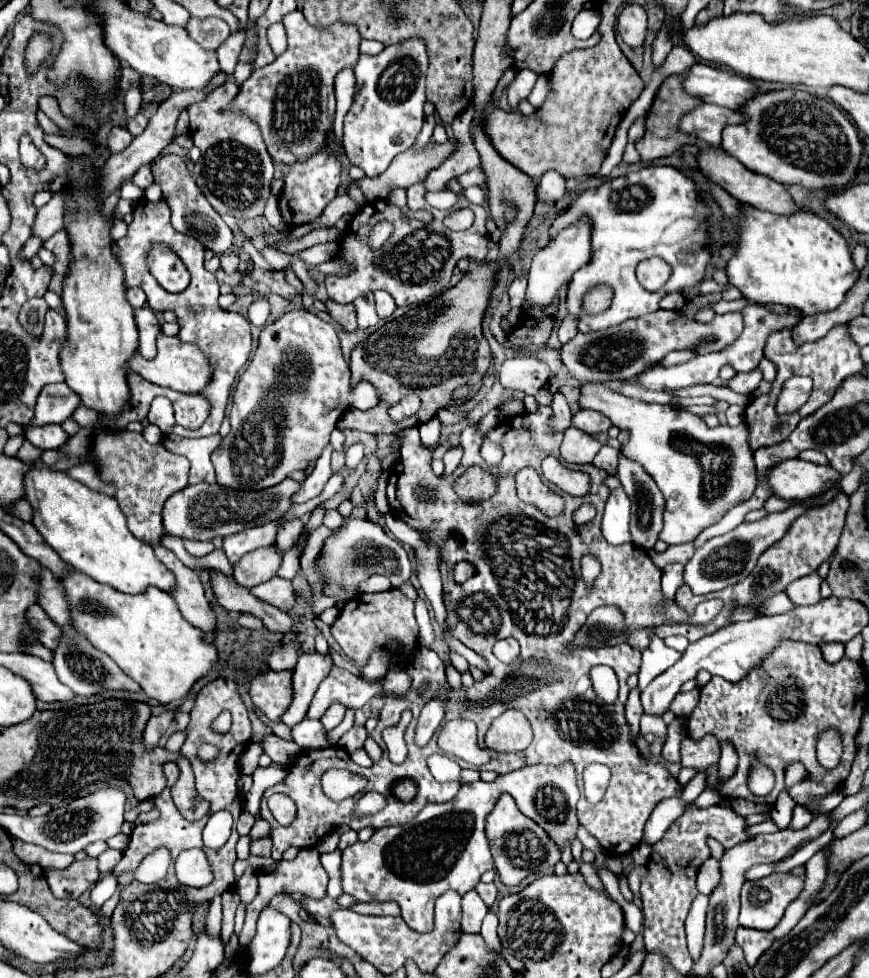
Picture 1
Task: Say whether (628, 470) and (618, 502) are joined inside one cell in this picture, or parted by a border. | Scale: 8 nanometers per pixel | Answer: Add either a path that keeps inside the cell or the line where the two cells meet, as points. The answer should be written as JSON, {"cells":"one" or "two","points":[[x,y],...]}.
{"cells":"two","points":[[622,487],[625,490],[627,497],[631,499],[631,525],[629,527],[629,532],[633,536],[632,543]]}

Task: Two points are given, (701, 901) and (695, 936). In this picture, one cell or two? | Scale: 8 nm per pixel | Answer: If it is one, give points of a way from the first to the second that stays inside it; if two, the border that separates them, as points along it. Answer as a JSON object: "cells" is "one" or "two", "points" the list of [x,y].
{"cells":"one","points":[[697,919]]}

